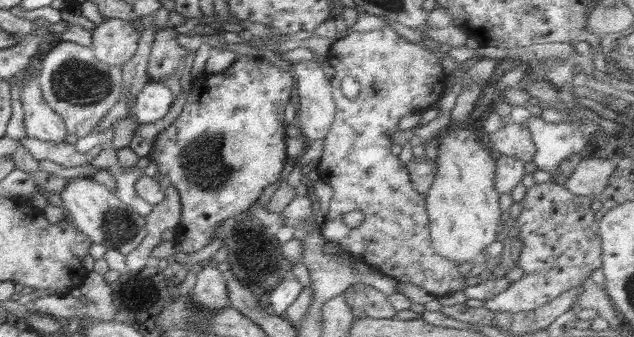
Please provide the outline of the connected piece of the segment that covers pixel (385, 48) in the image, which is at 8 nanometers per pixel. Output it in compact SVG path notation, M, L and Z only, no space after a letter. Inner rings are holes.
M391 27L353 32L344 39L335 41L325 60L335 70L335 77L330 84L337 112L329 133L324 137L323 153L316 169L319 179L333 188L328 213L319 227L324 238L327 242L337 243L358 261L379 268L384 275L396 279L399 283L417 285L440 299L450 292L464 289L466 277L459 272L459 266L433 249L426 198L417 194L411 187L406 164L393 155L393 140L387 137L389 131L397 131L397 124L408 113L425 112L444 97L447 76L443 72L441 60L421 44L414 45L399 37ZM345 77L353 77L359 81L361 91L357 98L349 99L341 94L339 84ZM349 211L361 211L365 215L359 227L349 228L343 222L343 216Z

